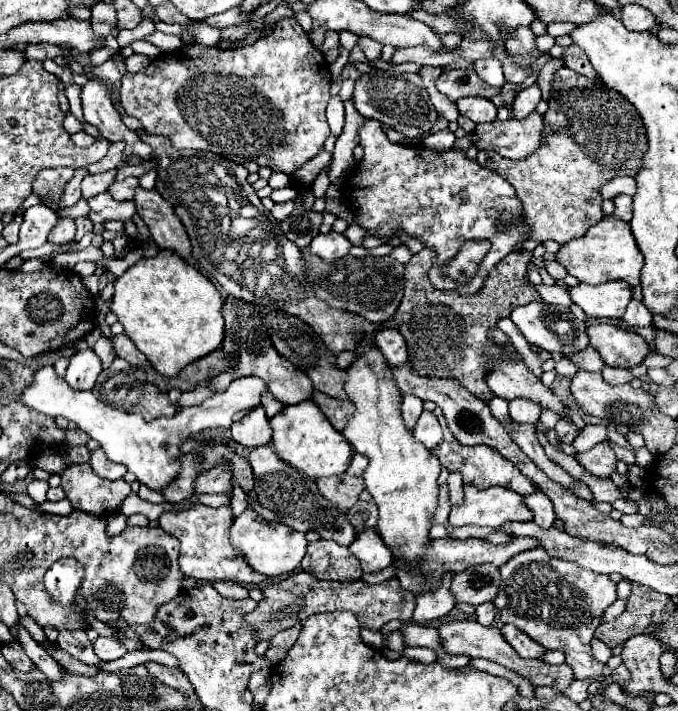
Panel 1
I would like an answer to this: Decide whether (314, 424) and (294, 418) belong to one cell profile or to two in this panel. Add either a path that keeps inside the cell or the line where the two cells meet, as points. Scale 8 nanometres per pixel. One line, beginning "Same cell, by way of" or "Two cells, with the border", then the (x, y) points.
Same cell, by way of (298, 416)

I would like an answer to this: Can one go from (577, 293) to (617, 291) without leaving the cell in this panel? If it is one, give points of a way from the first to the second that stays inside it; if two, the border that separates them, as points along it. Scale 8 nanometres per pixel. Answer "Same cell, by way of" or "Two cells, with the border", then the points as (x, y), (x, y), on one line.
Same cell, by way of (597, 297)

